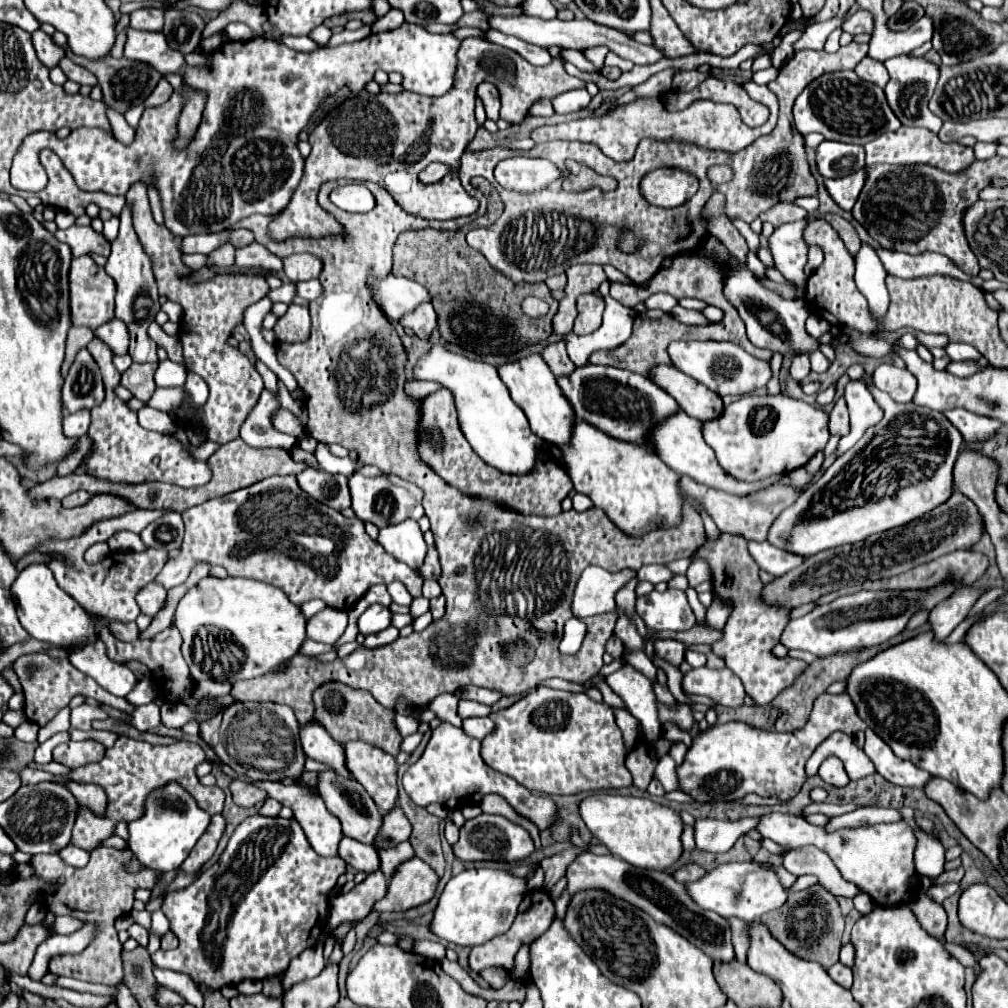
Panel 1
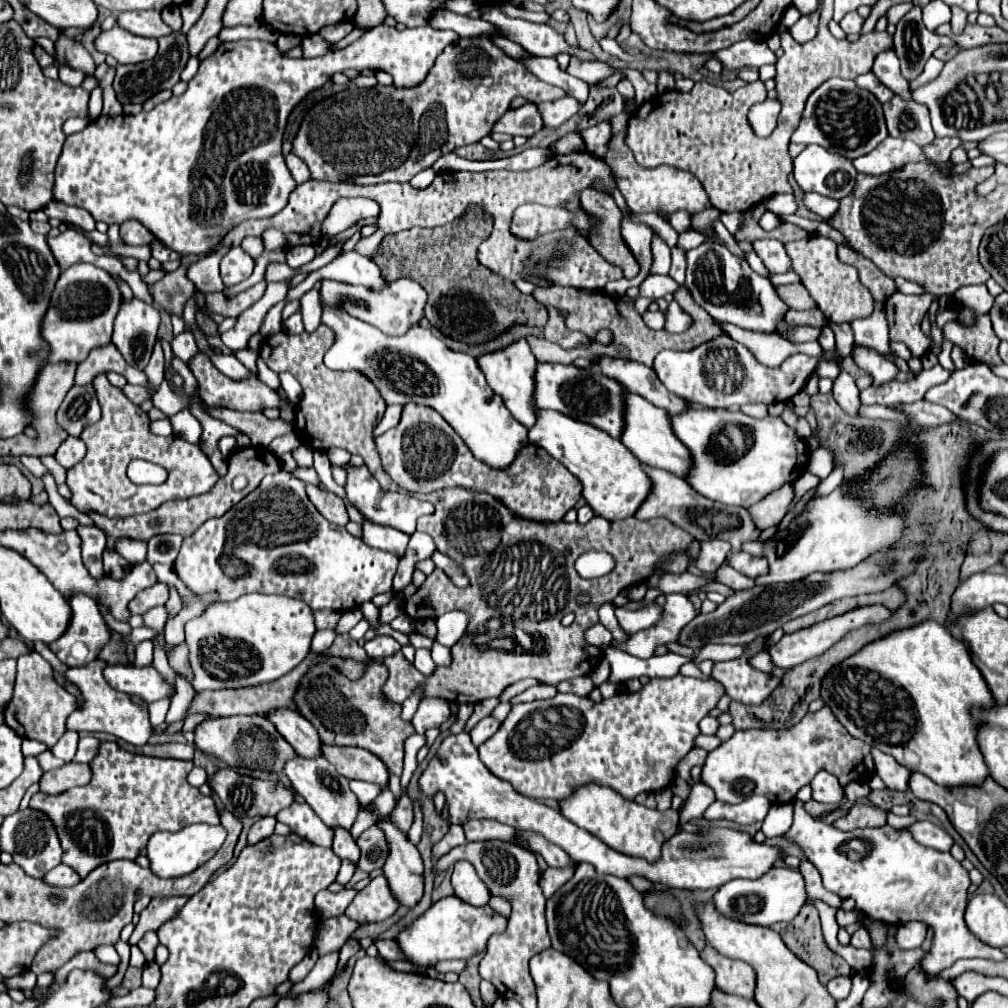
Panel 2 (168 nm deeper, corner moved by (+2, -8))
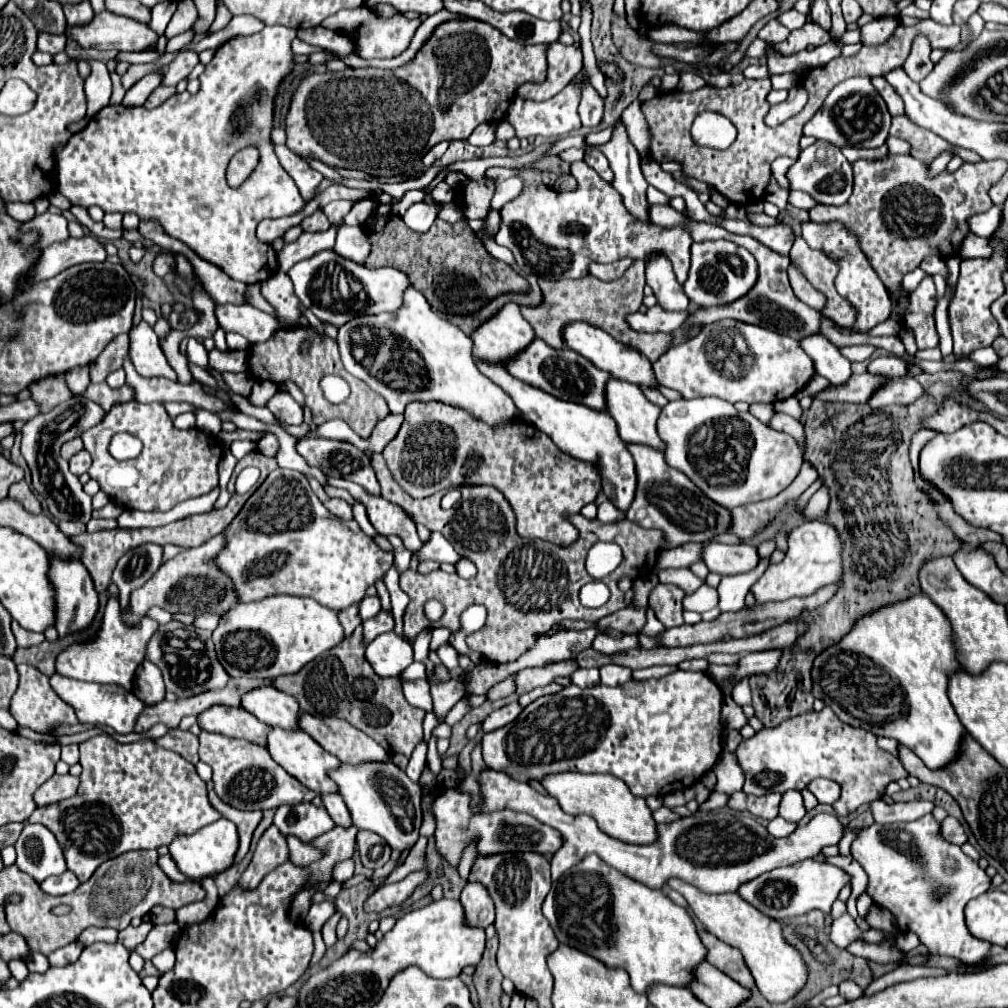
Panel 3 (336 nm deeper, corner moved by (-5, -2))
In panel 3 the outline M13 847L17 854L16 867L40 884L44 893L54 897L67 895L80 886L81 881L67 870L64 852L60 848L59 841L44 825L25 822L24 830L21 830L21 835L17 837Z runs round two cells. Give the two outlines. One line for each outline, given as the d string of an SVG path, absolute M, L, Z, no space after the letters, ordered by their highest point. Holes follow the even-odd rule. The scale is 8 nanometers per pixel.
M25 822L13 847L17 854L16 867L38 884L67 871L59 841L44 825Z
M67 870L62 873L62 875L47 877L47 879L40 884L40 887L44 893L56 897L74 892L80 884L81 881L79 881L70 870Z

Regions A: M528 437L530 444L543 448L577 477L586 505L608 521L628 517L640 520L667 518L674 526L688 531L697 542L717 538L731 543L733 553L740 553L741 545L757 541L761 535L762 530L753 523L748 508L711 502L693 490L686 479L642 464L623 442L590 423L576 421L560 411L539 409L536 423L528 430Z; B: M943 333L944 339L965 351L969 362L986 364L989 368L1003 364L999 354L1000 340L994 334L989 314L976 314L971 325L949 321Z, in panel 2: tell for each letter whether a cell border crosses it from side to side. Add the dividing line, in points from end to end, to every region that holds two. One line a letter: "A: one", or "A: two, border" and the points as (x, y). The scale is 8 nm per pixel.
A: two, border (642, 464), (643, 470), (652, 482), (652, 488), (634, 512), (634, 516)
B: one

